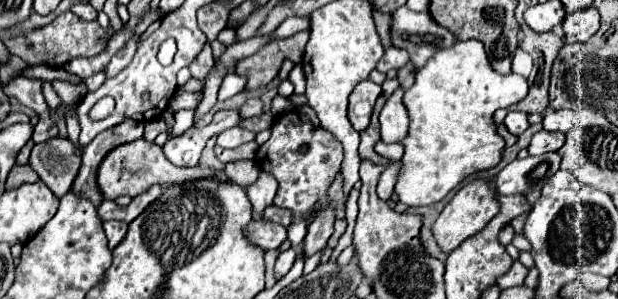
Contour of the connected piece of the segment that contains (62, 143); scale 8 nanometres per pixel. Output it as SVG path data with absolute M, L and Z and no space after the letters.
M54 137L34 145L30 155L30 167L40 175L40 179L58 199L70 191L70 183L78 173L78 163L80 151L64 137Z

